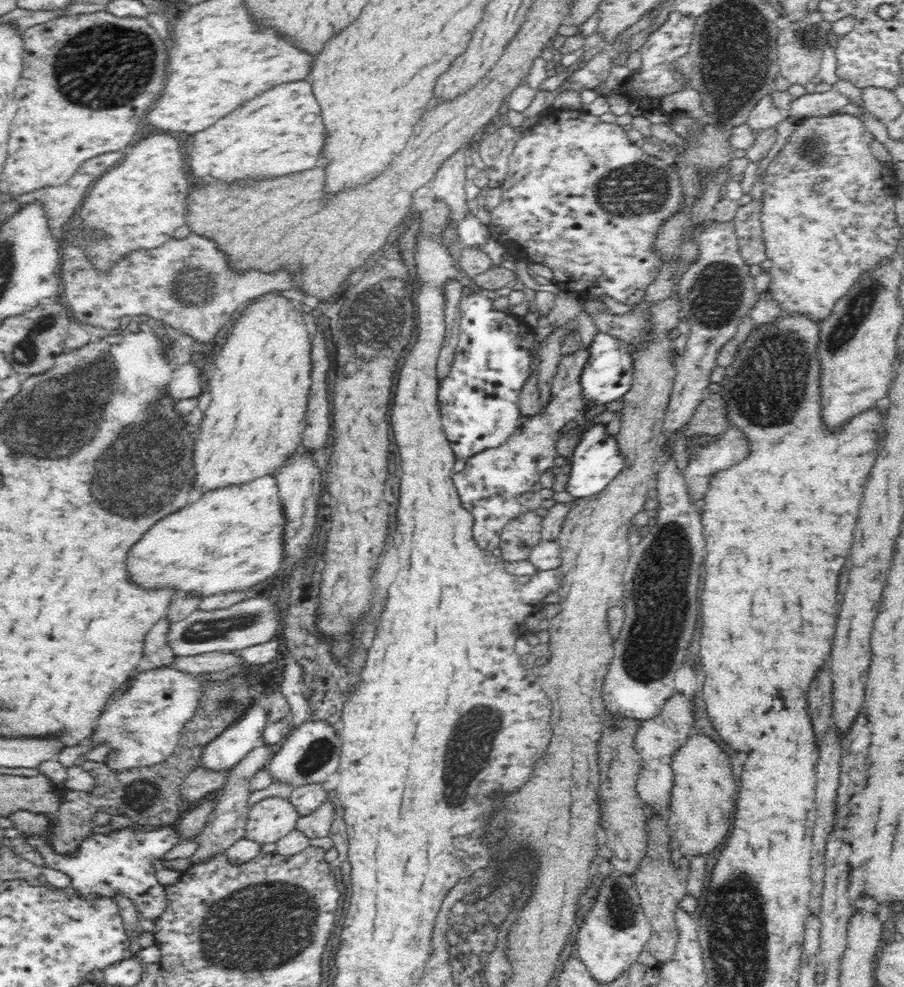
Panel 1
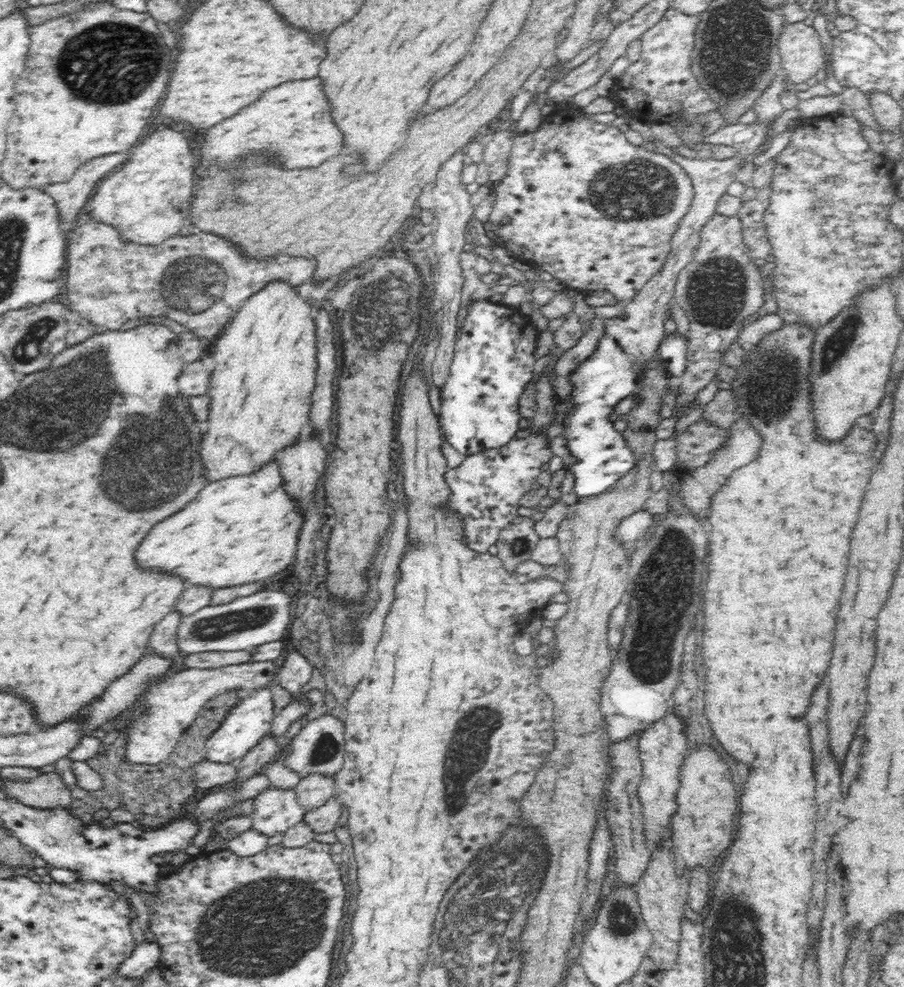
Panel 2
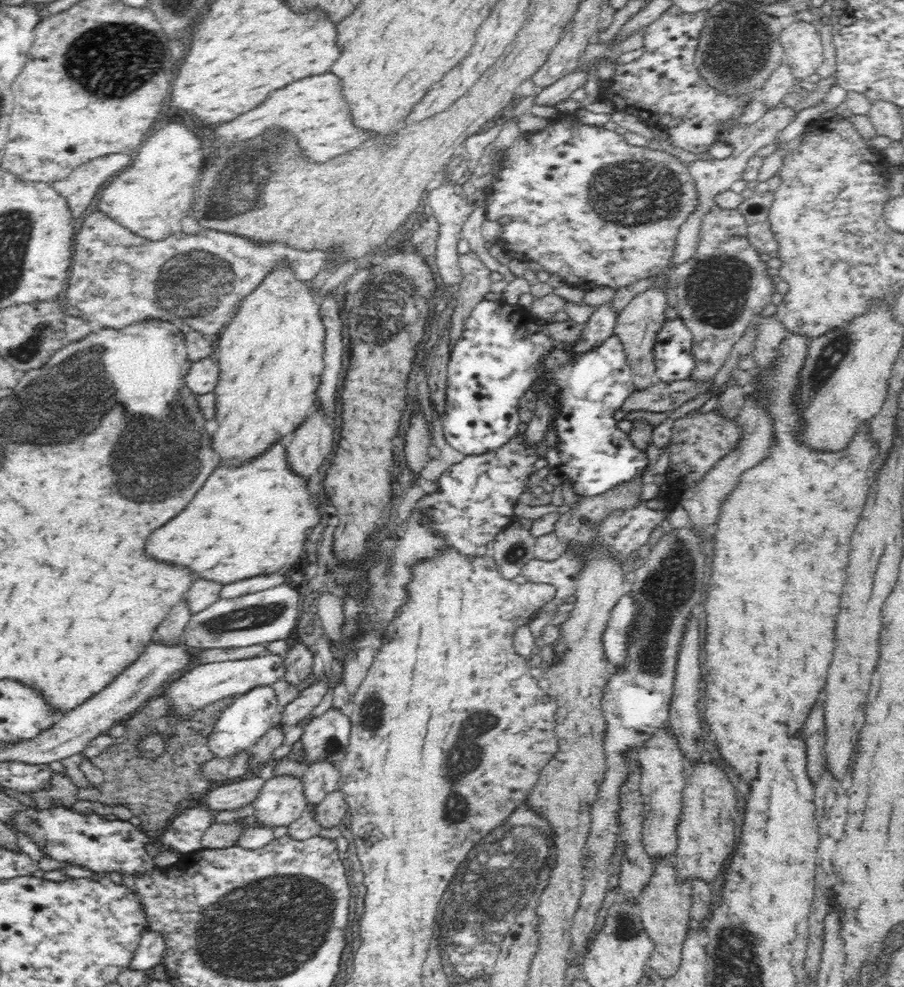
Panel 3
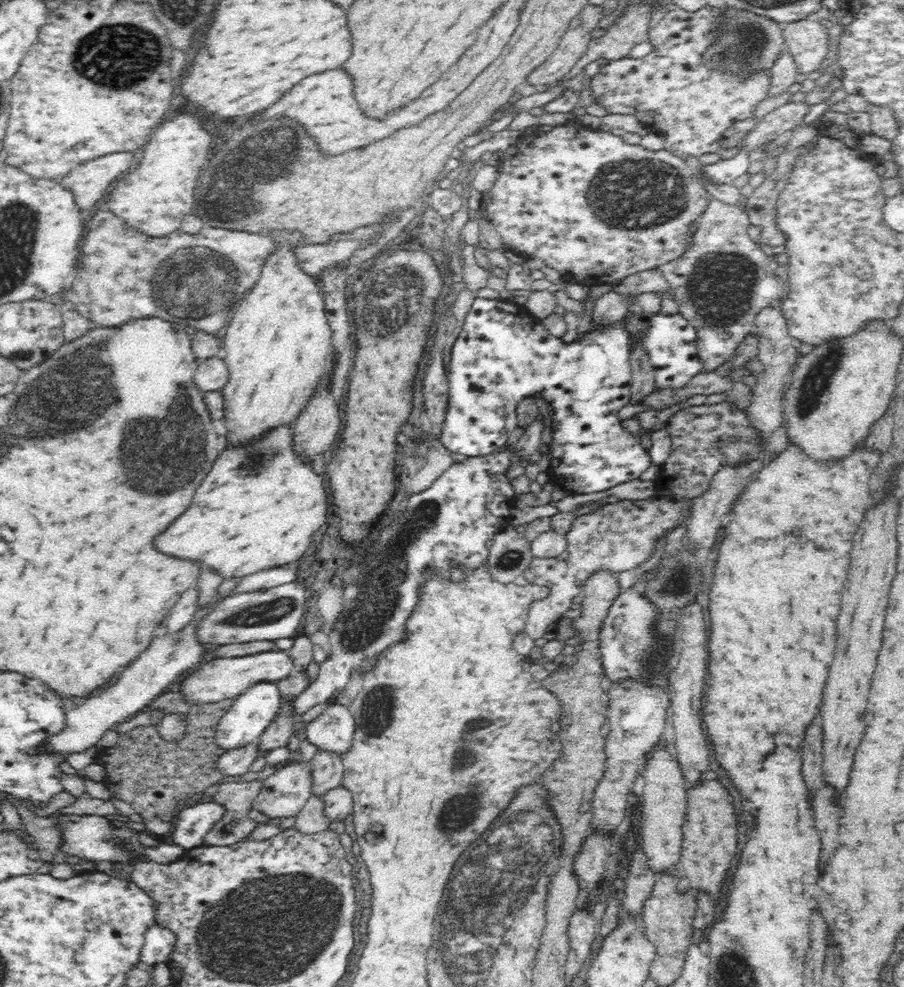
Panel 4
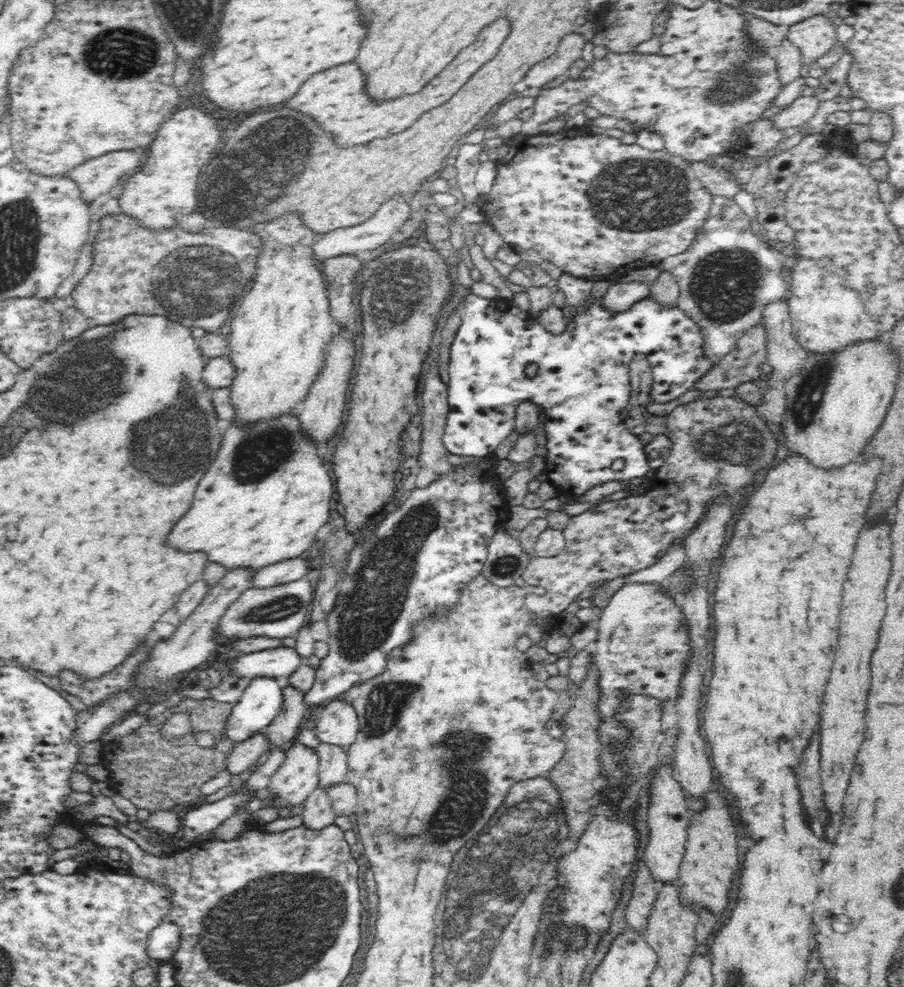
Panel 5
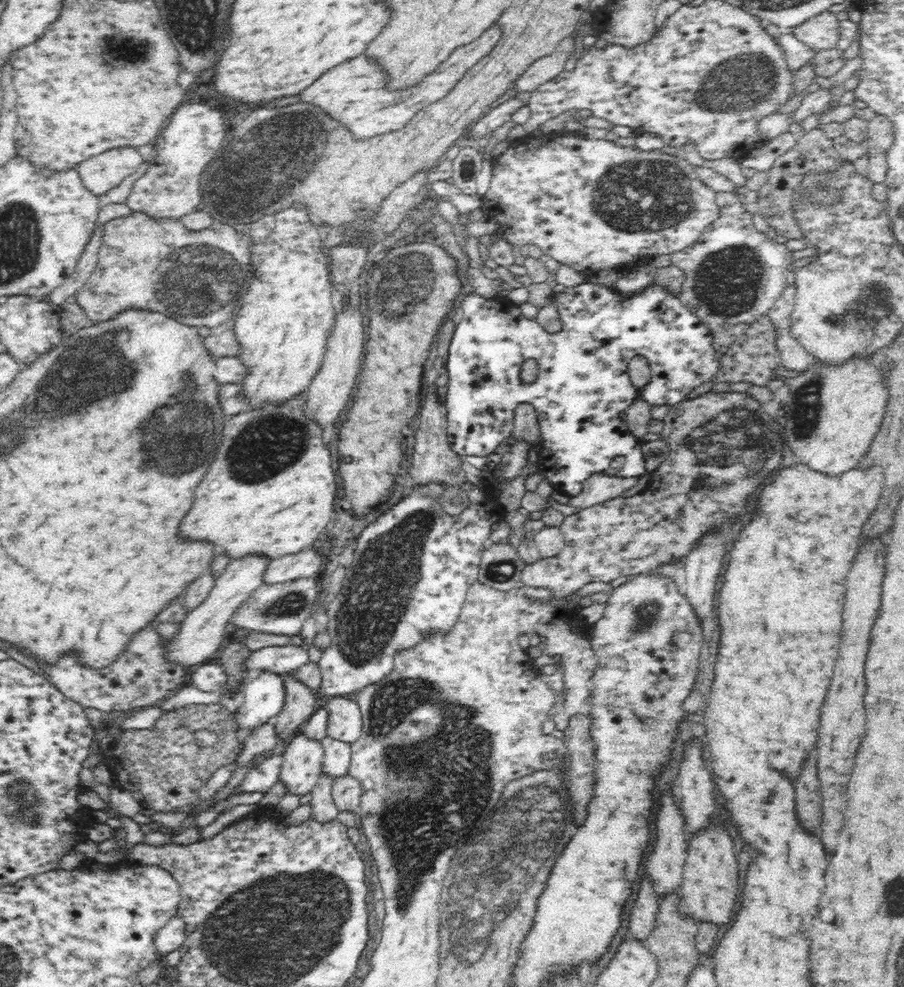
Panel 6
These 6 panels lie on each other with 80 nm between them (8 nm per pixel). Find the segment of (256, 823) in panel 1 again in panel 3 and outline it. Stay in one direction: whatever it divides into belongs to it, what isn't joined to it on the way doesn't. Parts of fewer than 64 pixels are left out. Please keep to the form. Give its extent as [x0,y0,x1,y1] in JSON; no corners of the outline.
[251,775,307,827]

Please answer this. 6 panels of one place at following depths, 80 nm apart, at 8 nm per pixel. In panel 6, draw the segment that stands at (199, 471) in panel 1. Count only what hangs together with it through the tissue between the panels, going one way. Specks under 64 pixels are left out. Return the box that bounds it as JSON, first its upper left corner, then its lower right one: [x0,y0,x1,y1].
[233,204,336,409]

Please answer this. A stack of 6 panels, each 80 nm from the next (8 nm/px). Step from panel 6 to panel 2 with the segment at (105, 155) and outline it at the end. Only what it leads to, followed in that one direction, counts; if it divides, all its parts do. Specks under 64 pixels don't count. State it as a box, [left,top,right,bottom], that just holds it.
[41,151,130,230]

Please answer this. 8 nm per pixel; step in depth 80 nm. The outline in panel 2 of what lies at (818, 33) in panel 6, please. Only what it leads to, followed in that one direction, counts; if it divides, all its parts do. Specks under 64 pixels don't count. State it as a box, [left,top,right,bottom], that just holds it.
[777,22,823,85]

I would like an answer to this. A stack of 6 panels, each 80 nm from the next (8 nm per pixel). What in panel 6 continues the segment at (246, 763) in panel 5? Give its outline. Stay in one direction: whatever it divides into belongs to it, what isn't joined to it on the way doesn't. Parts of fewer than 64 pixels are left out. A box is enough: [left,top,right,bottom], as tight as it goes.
[235,719,281,766]

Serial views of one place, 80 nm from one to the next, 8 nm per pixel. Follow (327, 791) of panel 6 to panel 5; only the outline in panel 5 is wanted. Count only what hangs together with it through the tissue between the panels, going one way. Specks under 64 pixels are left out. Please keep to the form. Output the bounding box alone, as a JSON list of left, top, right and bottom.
[302,786,335,830]

